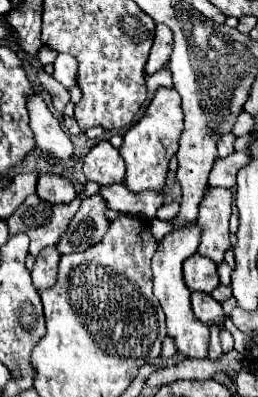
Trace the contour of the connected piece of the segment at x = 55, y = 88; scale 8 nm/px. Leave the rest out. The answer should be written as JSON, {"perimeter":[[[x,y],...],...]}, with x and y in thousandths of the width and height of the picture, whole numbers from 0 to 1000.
{"perimeter":[[[151,176],[143,191],[151,191],[151,207],[167,212],[167,222],[198,237],[205,272],[236,287],[244,272],[252,272],[252,262],[267,257],[267,227],[260,227],[244,212],[229,212],[205,191],[190,191],[174,176]]]}

